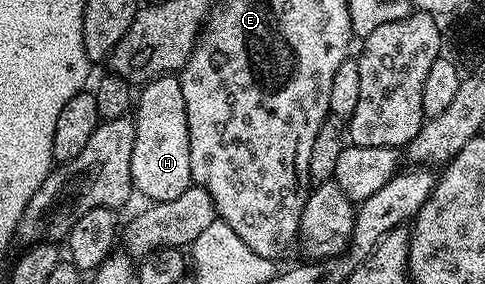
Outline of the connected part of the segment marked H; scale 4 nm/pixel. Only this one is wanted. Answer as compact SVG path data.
M175 74L160 75L139 88L134 99L134 122L134 153L130 157L133 188L152 203L182 197L193 181L186 101L182 101L182 85Z

